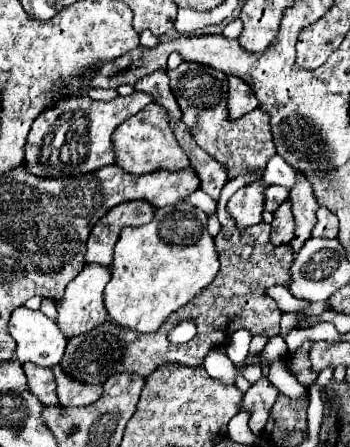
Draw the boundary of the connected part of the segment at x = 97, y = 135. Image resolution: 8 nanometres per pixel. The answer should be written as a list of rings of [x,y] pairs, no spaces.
[[[134,91],[128,97],[116,97],[108,103],[94,101],[88,95],[66,97],[52,109],[40,113],[32,123],[32,131],[26,143],[26,167],[36,177],[70,177],[90,173],[104,165],[114,163],[112,133],[128,117],[142,111],[154,99],[148,93]]]

